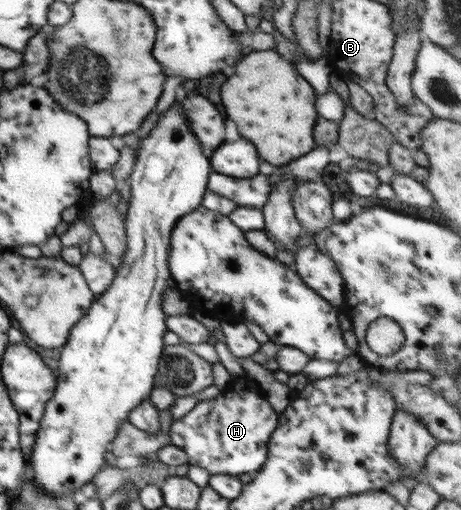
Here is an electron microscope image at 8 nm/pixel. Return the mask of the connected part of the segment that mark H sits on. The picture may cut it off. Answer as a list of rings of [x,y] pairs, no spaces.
[[[228,392],[226,396],[218,395],[214,399],[198,403],[186,416],[171,424],[169,435],[171,443],[182,449],[189,458],[188,464],[206,468],[210,475],[230,474],[239,477],[242,474],[254,475],[259,472],[268,458],[267,442],[270,435],[278,426],[280,414],[274,409],[264,396],[260,398],[253,392]]]

